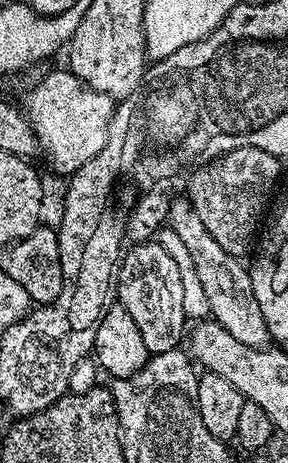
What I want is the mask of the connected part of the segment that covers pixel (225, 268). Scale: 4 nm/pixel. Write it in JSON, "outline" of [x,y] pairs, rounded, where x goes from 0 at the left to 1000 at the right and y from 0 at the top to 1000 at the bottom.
{"outline":[[[618,421],[597,428],[583,447],[576,484],[583,492],[608,499],[608,508],[622,510],[635,523],[635,533],[663,551],[677,590],[691,600],[691,611],[705,618],[705,633],[719,641],[729,683],[764,698],[781,713],[802,717],[802,724],[813,724],[830,741],[924,752],[944,728],[899,665],[899,650],[878,633],[861,575],[833,557],[767,536],[753,516],[719,499],[694,475],[691,460],[677,456],[646,423]]]}

